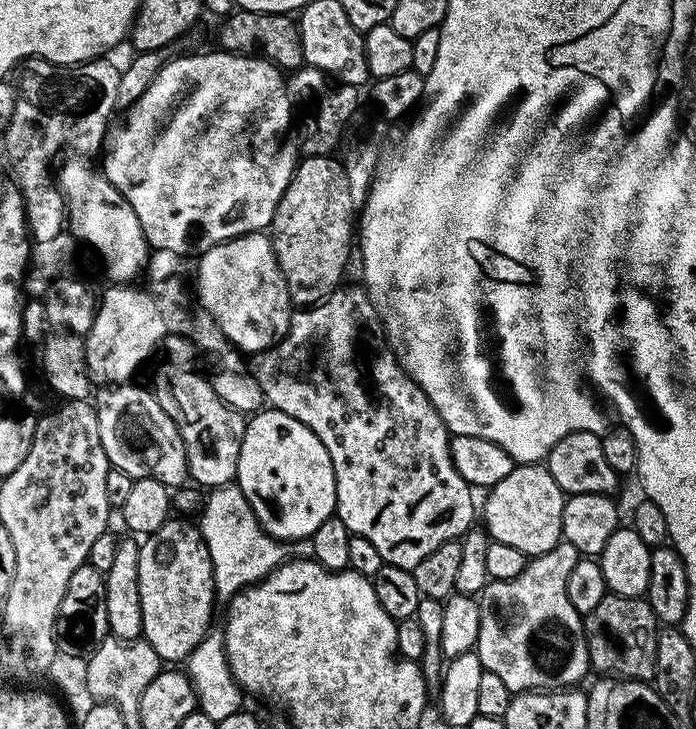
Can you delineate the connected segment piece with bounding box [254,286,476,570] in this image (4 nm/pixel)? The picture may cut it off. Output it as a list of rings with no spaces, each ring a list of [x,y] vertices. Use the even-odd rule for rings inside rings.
[[[341,287],[327,300],[321,300],[318,304],[304,306],[293,311],[287,336],[276,347],[268,349],[259,357],[260,365],[255,365],[254,368],[256,380],[260,384],[260,389],[264,391],[265,401],[271,407],[277,408],[282,414],[290,414],[290,418],[302,422],[302,426],[310,429],[318,438],[318,442],[322,442],[322,446],[326,446],[326,454],[330,454],[330,462],[334,468],[334,478],[336,479],[335,519],[342,521],[353,537],[369,543],[371,547],[378,550],[383,563],[411,570],[414,566],[418,566],[418,562],[422,562],[422,558],[426,558],[426,554],[430,554],[430,550],[438,550],[438,546],[442,546],[442,542],[450,542],[463,537],[465,531],[473,527],[472,515],[476,512],[475,508],[472,507],[474,489],[462,478],[462,474],[458,474],[458,470],[450,462],[436,465],[427,464],[426,461],[420,460],[413,468],[407,468],[404,465],[404,436],[447,437],[449,430],[442,422],[438,410],[434,410],[430,398],[426,398],[426,394],[418,386],[418,382],[414,382],[414,378],[404,371],[397,349],[390,343],[388,333],[384,331],[380,309],[376,307],[371,295],[363,287],[360,287],[361,289],[348,287]]]

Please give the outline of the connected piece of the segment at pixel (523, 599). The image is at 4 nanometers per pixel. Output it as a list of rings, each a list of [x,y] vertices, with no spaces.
[[[563,542],[556,544],[554,550],[550,550],[541,556],[533,556],[525,563],[522,574],[518,574],[516,578],[509,580],[489,580],[488,585],[478,594],[480,601],[480,625],[478,626],[478,642],[475,646],[475,654],[482,662],[485,672],[490,674],[498,674],[498,678],[502,678],[502,682],[506,682],[506,686],[513,694],[521,692],[539,692],[541,690],[568,690],[583,678],[587,672],[590,672],[588,662],[588,647],[586,646],[586,638],[584,637],[584,622],[578,610],[574,610],[574,606],[570,606],[570,598],[566,598],[566,578],[570,578],[570,570],[575,566],[576,561],[581,559],[580,552],[574,550],[574,546]]]

